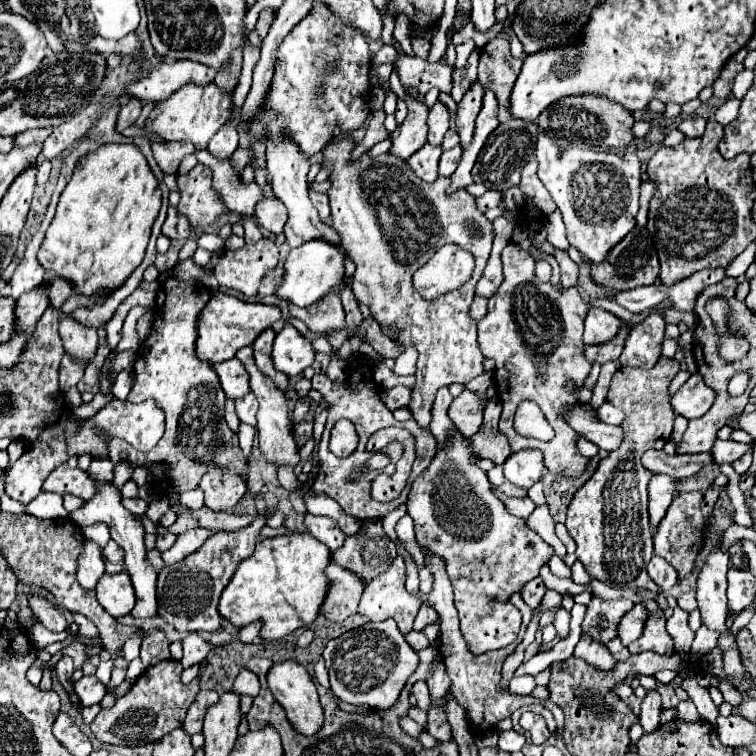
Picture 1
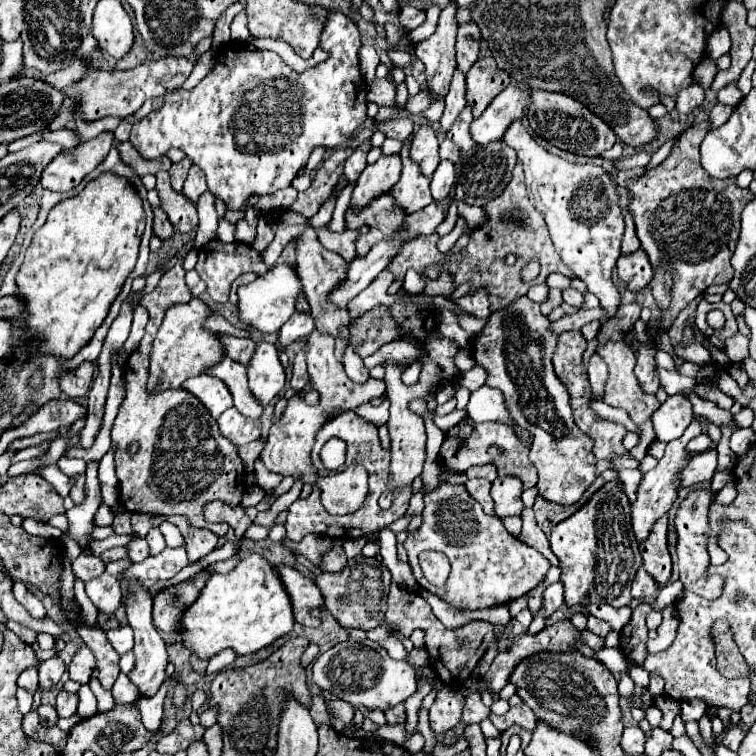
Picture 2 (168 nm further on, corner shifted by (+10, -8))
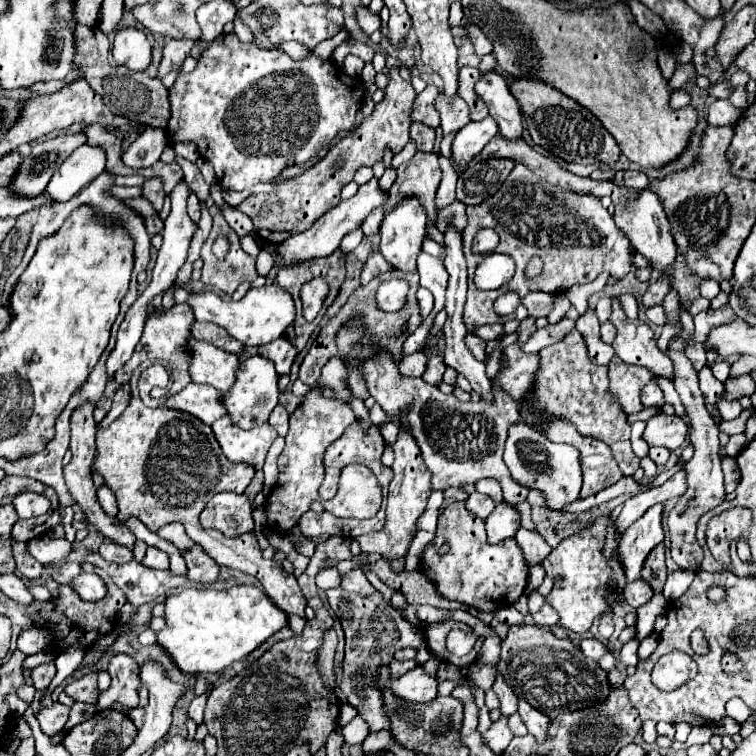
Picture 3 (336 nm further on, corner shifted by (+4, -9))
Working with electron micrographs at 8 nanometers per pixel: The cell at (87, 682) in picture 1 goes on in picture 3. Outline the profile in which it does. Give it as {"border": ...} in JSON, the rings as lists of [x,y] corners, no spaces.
{"border":[[[57,701],[51,707],[43,707],[37,713],[39,727],[47,737],[53,737],[55,733],[59,733],[63,729],[63,725],[67,723],[67,717],[69,717],[69,707],[61,705]]]}

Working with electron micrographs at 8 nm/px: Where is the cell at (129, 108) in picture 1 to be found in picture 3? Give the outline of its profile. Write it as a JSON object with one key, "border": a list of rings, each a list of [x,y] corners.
{"border":[[[81,145],[73,155],[53,173],[47,193],[55,201],[69,201],[87,183],[105,171],[105,151],[91,145]]]}

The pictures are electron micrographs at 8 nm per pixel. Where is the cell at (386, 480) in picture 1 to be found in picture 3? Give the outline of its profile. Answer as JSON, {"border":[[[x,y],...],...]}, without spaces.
{"border":[[[399,431],[399,439],[393,443],[395,451],[395,463],[393,463],[393,481],[389,485],[389,497],[387,497],[387,508],[385,525],[381,531],[373,531],[367,535],[355,537],[355,541],[361,545],[363,553],[379,553],[383,559],[393,561],[401,559],[409,553],[409,545],[417,533],[417,519],[423,515],[427,507],[427,499],[431,495],[431,473],[425,467],[421,459],[421,451],[409,431]]]}

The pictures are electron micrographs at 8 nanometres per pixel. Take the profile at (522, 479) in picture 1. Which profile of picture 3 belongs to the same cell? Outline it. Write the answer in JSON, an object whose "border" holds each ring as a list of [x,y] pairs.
{"border":[[[501,503],[493,509],[493,513],[485,519],[485,529],[487,529],[487,541],[489,543],[499,543],[503,539],[515,537],[519,529],[519,513],[513,505]]]}

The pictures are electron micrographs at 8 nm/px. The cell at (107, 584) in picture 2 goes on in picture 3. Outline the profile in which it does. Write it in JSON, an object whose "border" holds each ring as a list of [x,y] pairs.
{"border":[[[79,573],[77,579],[73,579],[71,583],[71,589],[83,599],[83,601],[99,601],[105,597],[107,589],[105,589],[105,583],[93,575],[93,573]]]}

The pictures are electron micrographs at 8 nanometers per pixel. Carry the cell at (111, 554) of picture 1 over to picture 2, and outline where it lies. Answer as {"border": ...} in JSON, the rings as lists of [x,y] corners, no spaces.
{"border":[[[85,552],[73,562],[73,572],[81,580],[93,580],[105,572],[105,562],[101,556],[87,556]]]}

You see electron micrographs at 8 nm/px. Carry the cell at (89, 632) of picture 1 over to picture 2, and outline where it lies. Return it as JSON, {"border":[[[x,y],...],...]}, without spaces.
{"border":[[[81,646],[69,664],[69,678],[79,684],[85,684],[89,682],[93,668],[95,668],[93,652],[87,646]]]}

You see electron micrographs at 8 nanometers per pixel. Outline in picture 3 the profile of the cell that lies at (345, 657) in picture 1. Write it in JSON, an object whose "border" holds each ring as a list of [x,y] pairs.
{"border":[[[381,667],[379,683],[389,685],[397,697],[415,701],[415,703],[427,703],[427,701],[435,699],[437,687],[439,687],[439,681],[435,677],[431,677],[429,673],[425,673],[423,667],[415,667],[413,671],[405,673],[403,677],[395,679],[395,681],[389,679],[387,667]]]}

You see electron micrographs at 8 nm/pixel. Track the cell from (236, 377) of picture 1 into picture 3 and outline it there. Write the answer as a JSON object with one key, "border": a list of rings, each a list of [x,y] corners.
{"border":[[[189,383],[183,391],[169,395],[165,407],[189,413],[209,425],[213,425],[213,421],[225,415],[221,393],[209,385],[199,385],[199,383]]]}

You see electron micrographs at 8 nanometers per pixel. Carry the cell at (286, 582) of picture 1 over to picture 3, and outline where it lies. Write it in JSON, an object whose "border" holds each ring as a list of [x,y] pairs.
{"border":[[[253,585],[231,587],[229,591],[217,591],[213,587],[189,587],[165,599],[165,627],[157,633],[157,645],[161,645],[173,659],[181,673],[221,673],[225,667],[247,657],[267,637],[287,627],[287,615],[273,605],[273,601]]]}

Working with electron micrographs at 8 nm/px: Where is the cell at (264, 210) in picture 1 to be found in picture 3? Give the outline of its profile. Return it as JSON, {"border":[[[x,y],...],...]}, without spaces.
{"border":[[[259,253],[259,257],[257,257],[257,273],[261,277],[265,277],[271,271],[271,267],[273,267],[273,259],[269,257],[269,253]]]}

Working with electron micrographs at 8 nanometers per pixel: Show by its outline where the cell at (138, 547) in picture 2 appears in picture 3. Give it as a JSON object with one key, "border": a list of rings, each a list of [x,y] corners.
{"border":[[[113,541],[101,543],[99,555],[101,555],[105,561],[113,561],[113,563],[127,563],[127,561],[133,559],[133,551],[129,551],[127,547],[123,547],[123,545],[119,545],[119,543],[113,543]]]}

